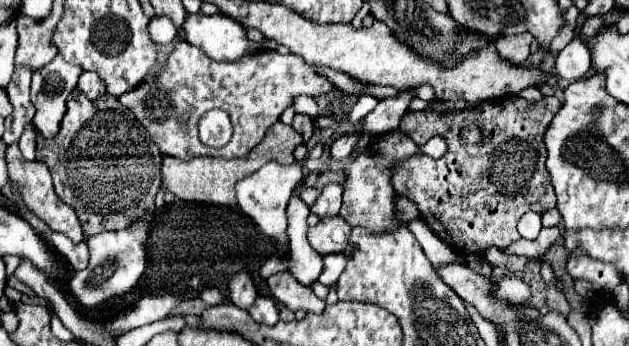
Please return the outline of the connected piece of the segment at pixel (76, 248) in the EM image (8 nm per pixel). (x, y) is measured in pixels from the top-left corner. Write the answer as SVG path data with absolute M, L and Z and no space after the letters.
M49 227L43 229L43 235L69 259L69 263L77 265L75 261L83 259L83 265L87 265L87 261L89 261L89 249L87 249L87 245L83 241L81 243L73 243L69 237L65 237L61 233L55 233Z

